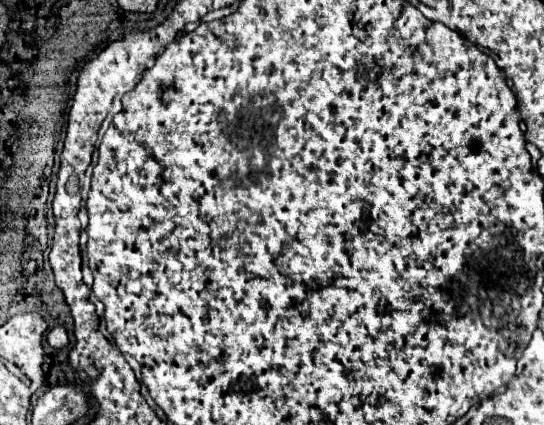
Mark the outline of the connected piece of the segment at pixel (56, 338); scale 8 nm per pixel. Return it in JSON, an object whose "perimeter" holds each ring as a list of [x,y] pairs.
{"perimeter":[[[56,325],[54,329],[49,330],[46,340],[54,349],[64,349],[70,343],[70,339],[66,335],[66,329],[62,325]]]}

